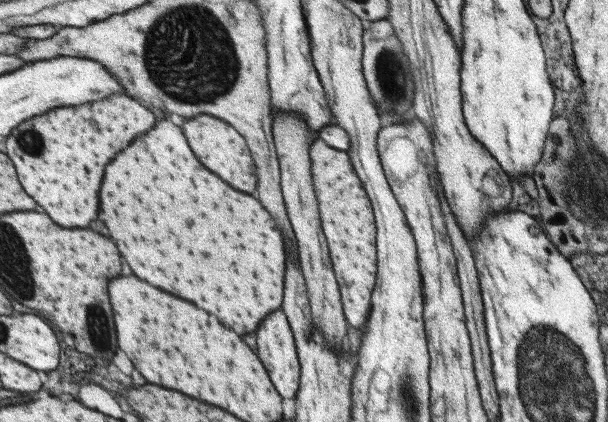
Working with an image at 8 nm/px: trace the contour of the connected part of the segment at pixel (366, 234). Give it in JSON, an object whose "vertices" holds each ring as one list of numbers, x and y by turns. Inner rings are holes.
{"vertices":[[317,138,311,144,311,162,315,162,319,214,323,214,323,234,327,234,327,250,333,276,339,286,342,312,348,326,359,329,366,324,371,309,371,291,377,270,373,211,346,151,335,150]]}

